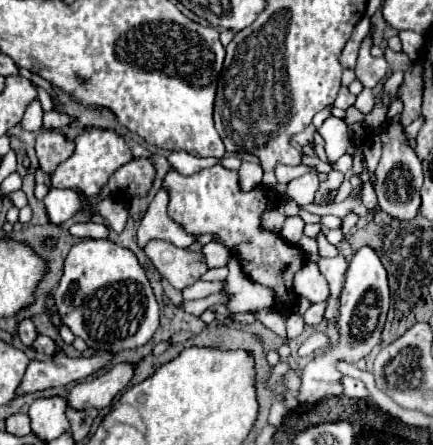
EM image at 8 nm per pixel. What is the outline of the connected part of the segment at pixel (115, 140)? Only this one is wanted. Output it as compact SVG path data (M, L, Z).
M101 127L87 129L81 135L77 135L73 139L73 143L75 143L75 149L73 149L71 157L65 159L63 163L59 163L57 169L51 173L51 187L55 187L55 189L71 189L75 193L81 193L87 199L99 195L101 189L105 187L105 183L109 181L109 177L121 165L133 161L133 153L131 153L129 145L113 129L101 129Z

